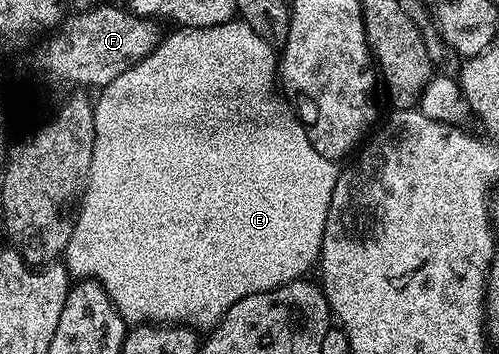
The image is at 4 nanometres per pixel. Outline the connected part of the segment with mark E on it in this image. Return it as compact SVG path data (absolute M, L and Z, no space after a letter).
M234 18L225 24L206 28L178 27L170 36L168 33L156 50L143 58L143 62L131 66L131 70L123 70L119 78L100 89L98 96L101 97L96 97L93 105L95 142L91 154L91 174L75 216L73 233L63 253L63 263L74 277L96 280L101 284L126 325L151 323L211 330L221 321L223 314L239 302L239 298L302 279L308 273L305 271L318 263L339 168L334 161L324 160L319 150L311 146L306 125L302 121L300 124L296 114L285 105L286 97L275 83L278 61L274 45L263 42L263 38L259 38L259 34L255 34L255 30L251 30L244 20Z

